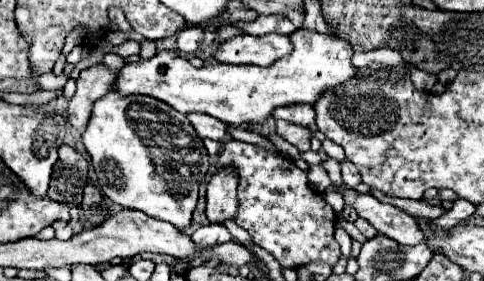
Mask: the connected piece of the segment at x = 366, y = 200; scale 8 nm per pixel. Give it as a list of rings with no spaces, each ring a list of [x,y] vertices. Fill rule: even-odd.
[[[336,185],[336,191],[344,197],[348,205],[352,205],[360,217],[368,219],[378,233],[388,235],[390,239],[406,245],[418,245],[426,243],[426,237],[422,231],[418,231],[416,217],[408,215],[406,211],[390,205],[390,203],[380,203],[372,195],[358,193],[346,185]]]

